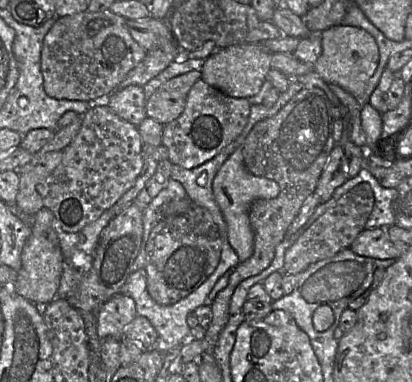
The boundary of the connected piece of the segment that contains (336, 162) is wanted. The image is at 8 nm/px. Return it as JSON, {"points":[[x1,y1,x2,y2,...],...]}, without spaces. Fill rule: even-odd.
{"points":[[336,144,332,149,328,161,323,169,321,177,318,181,315,193,320,197,320,203,328,201,335,189,341,186,348,179,348,162,341,145]]}

